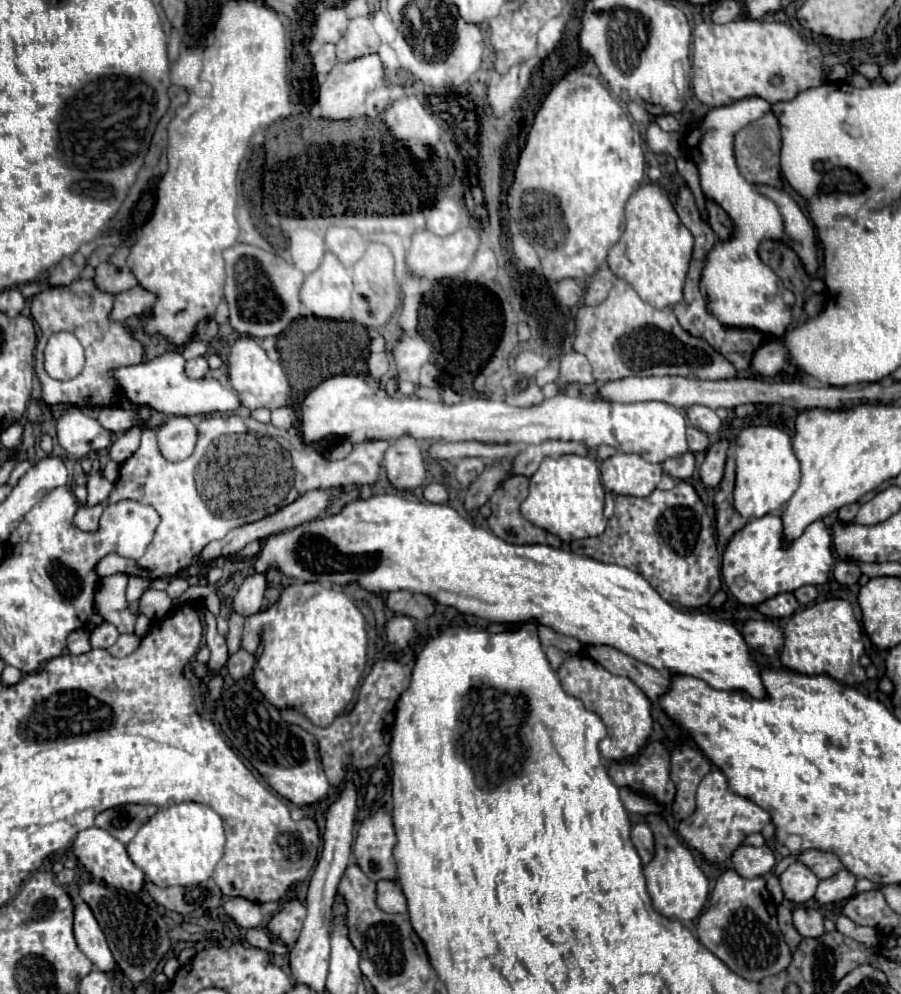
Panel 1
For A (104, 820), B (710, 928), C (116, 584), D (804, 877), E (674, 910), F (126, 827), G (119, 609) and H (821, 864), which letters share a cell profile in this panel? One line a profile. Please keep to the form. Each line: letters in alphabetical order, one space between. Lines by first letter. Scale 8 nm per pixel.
A F
B
C G
D
E
H

